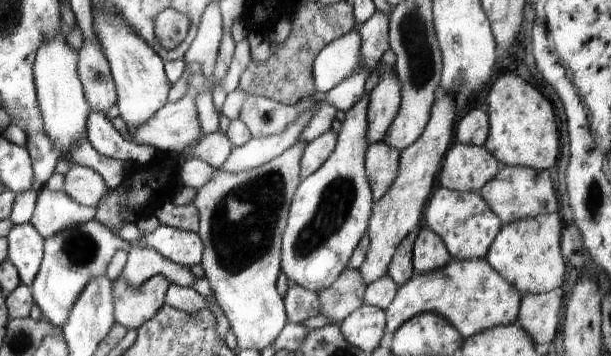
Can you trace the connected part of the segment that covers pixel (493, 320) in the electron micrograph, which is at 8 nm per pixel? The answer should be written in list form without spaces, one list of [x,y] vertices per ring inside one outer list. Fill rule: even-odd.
[[[486,259],[448,262],[439,270],[417,273],[397,289],[395,298],[384,310],[386,336],[392,337],[403,323],[421,313],[441,315],[462,339],[482,333],[496,326],[516,324],[523,294],[506,283]]]

